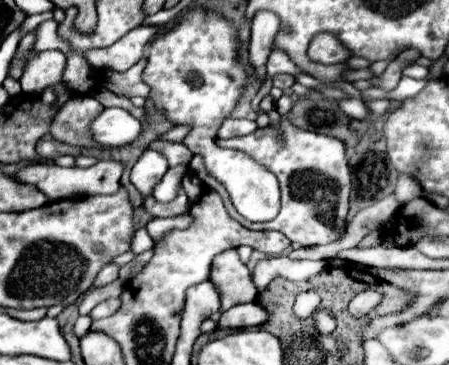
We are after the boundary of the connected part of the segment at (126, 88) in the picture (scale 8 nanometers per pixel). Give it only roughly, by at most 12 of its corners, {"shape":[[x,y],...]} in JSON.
{"shape":[[146,58],[126,72],[106,70],[104,86],[120,96],[148,98]]}

